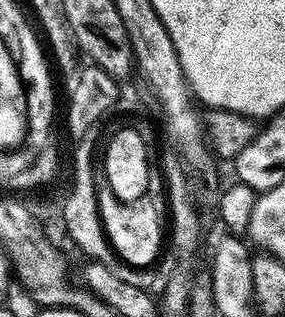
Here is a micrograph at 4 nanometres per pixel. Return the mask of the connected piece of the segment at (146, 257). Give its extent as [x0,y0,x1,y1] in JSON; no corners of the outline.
[93,145,163,268]

